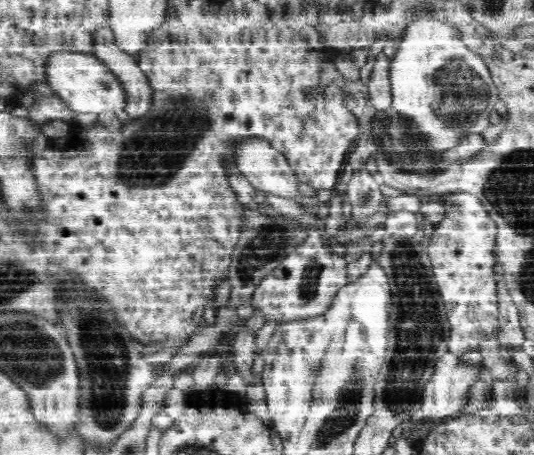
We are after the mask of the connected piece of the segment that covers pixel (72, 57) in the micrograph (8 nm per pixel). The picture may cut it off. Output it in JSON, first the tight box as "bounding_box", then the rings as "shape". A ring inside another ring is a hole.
{"bounding_box":[48,52,129,114],"shape":[[[59,52],[50,56],[48,84],[76,113],[115,114],[129,101],[124,82],[95,55]]]}

